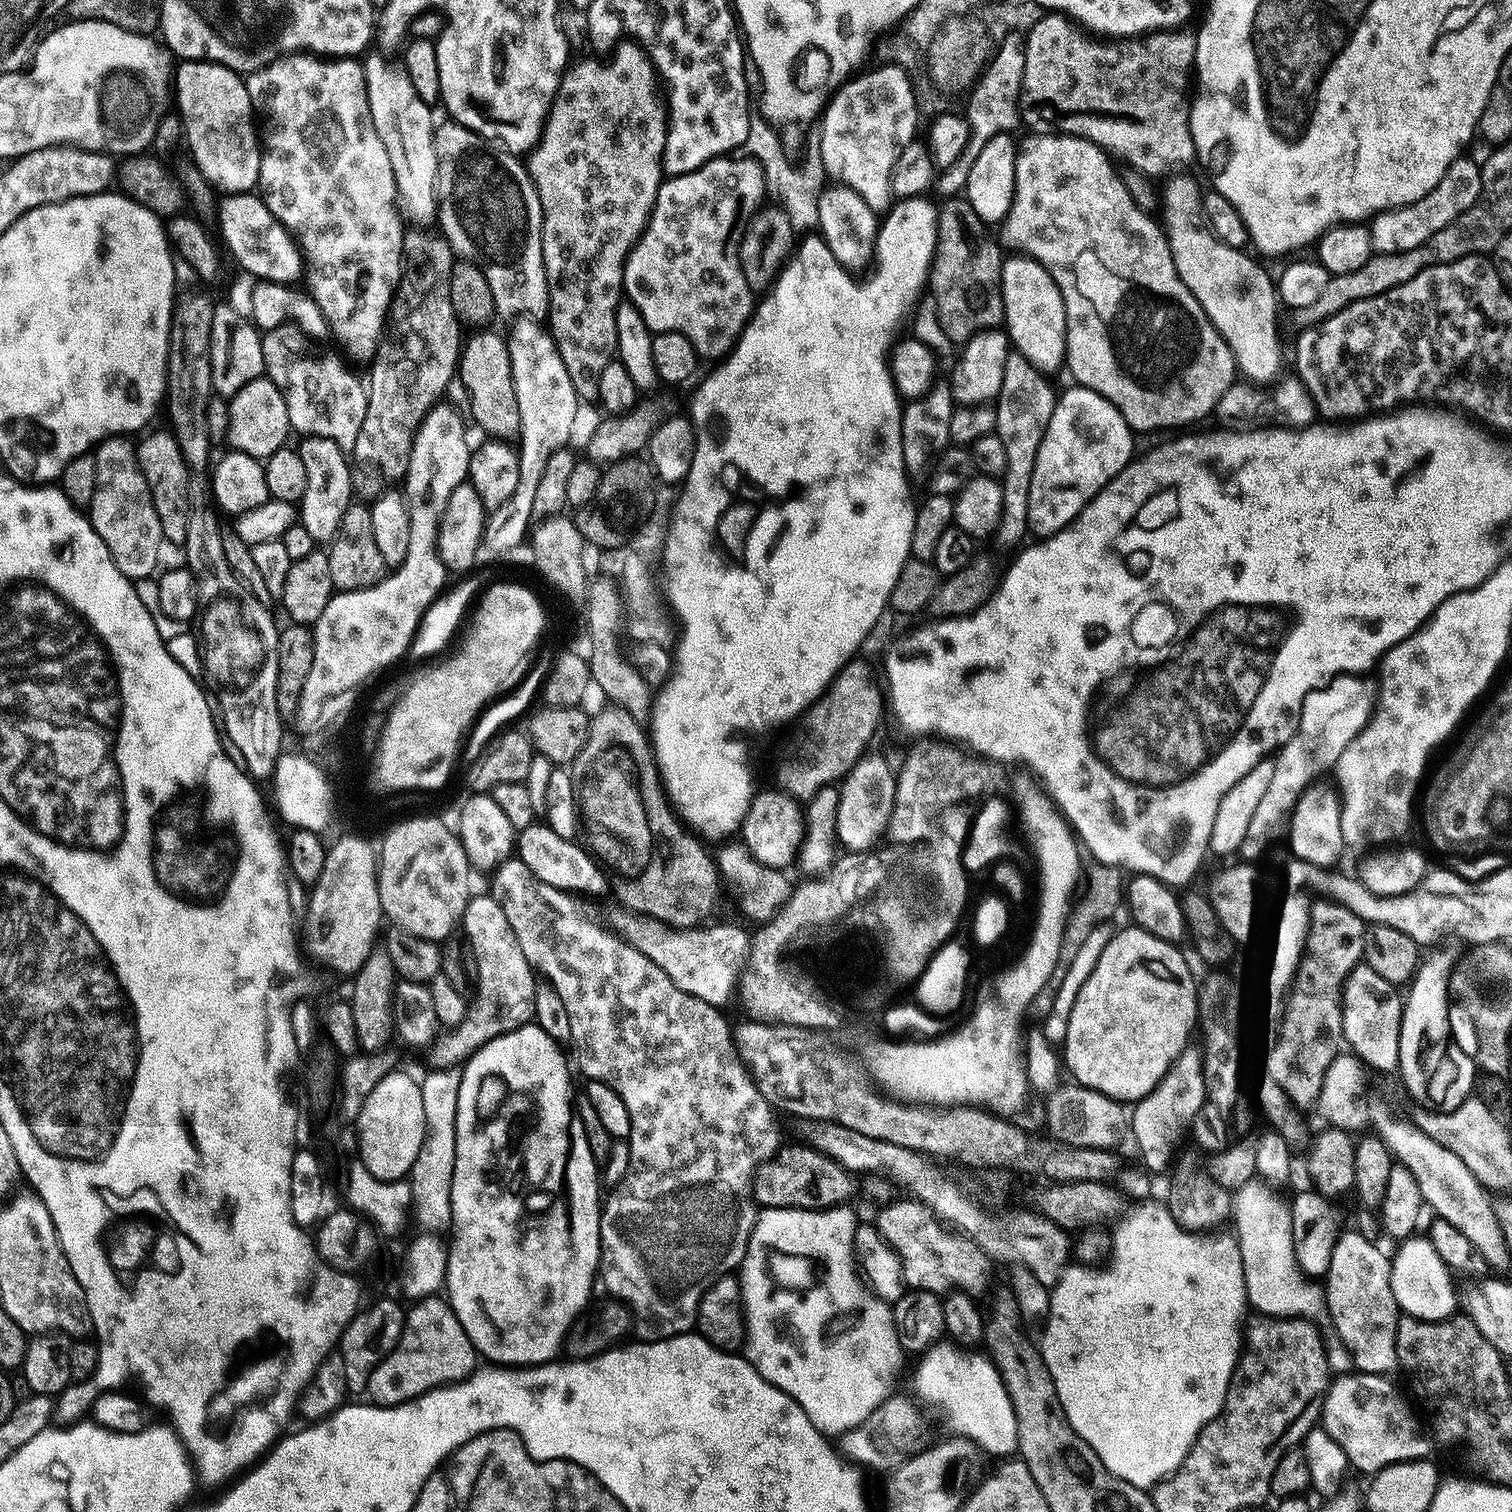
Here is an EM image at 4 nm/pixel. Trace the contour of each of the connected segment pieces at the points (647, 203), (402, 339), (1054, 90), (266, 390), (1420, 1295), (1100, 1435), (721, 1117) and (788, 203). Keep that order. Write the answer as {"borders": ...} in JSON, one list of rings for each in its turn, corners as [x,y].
{"borders":[[[[624,38],[611,49],[609,60],[595,60],[588,56],[585,60],[569,63],[560,77],[560,85],[556,97],[548,108],[544,118],[544,127],[540,129],[540,138],[532,145],[526,156],[526,167],[534,186],[538,190],[538,202],[542,206],[542,258],[548,283],[548,314],[547,327],[552,333],[558,354],[562,358],[562,366],[566,366],[566,374],[570,374],[570,382],[574,382],[574,390],[581,401],[595,401],[598,397],[598,378],[602,370],[616,356],[618,330],[616,329],[616,311],[622,302],[624,291],[624,264],[633,246],[640,240],[648,220],[652,217],[652,208],[656,204],[656,195],[662,181],[665,179],[664,147],[668,137],[668,110],[661,85],[658,83],[656,67],[648,53],[640,47],[637,41]]],[[[412,226],[404,233],[400,281],[396,283],[392,293],[380,345],[376,347],[376,354],[370,361],[372,373],[366,376],[368,389],[366,418],[362,418],[362,430],[358,430],[358,442],[354,442],[350,453],[352,491],[357,497],[368,502],[375,500],[385,491],[391,485],[388,484],[391,480],[403,481],[410,466],[410,450],[414,446],[416,431],[420,429],[420,423],[426,418],[428,411],[435,408],[443,397],[440,395],[447,390],[448,383],[451,380],[453,383],[460,363],[462,325],[454,314],[454,306],[450,302],[450,270],[454,263],[454,253],[443,234],[436,230],[427,232],[424,228],[427,227]]],[[[1059,14],[1042,16],[1033,19],[1032,27],[1027,29],[1024,58],[1028,64],[1028,84],[1048,84],[1044,96],[1036,92],[1040,116],[1048,116],[1047,127],[1066,136],[1081,136],[1094,142],[1119,163],[1121,160],[1122,165],[1144,176],[1168,178],[1183,173],[1187,169],[1184,167],[1196,160],[1194,138],[1190,134],[1190,81],[1196,63],[1195,35],[1188,30],[1165,30],[1147,33],[1143,38],[1124,38],[1119,43],[1099,42],[1080,31],[1067,17]]],[[[267,375],[260,376],[254,382],[246,382],[238,394],[228,400],[230,406],[230,430],[226,441],[229,449],[250,454],[258,461],[267,460],[274,450],[285,447],[290,437],[290,414],[286,414],[286,398],[274,386]]],[[[1413,1234],[1408,1237],[1412,1244],[1407,1240],[1403,1241],[1408,1248],[1403,1244],[1399,1245],[1404,1252],[1401,1252],[1398,1247],[1395,1249],[1394,1254],[1400,1257],[1400,1260],[1397,1260],[1394,1255],[1391,1257],[1392,1265],[1396,1268],[1394,1298],[1403,1315],[1413,1316],[1419,1320],[1446,1320],[1457,1311],[1456,1284],[1452,1281],[1454,1273],[1442,1258],[1436,1260],[1438,1250],[1432,1252],[1433,1245],[1428,1248],[1431,1240],[1424,1244],[1427,1238],[1427,1235],[1424,1234]]],[[[1137,1203],[1134,1206],[1137,1208],[1130,1209],[1117,1222],[1116,1229],[1111,1229],[1110,1255],[1105,1268],[1079,1262],[1069,1263],[1065,1267],[1056,1285],[1050,1289],[1050,1306],[1043,1321],[1044,1337],[1038,1340],[1038,1347],[1050,1370],[1050,1378],[1054,1378],[1054,1390],[1058,1390],[1058,1402],[1062,1402],[1068,1424],[1091,1446],[1094,1454],[1102,1458],[1106,1470],[1145,1490],[1167,1480],[1179,1468],[1198,1434],[1224,1408],[1228,1387],[1246,1343],[1246,1336],[1242,1331],[1244,1315],[1250,1312],[1240,1243],[1235,1235],[1231,1231],[1186,1229],[1170,1214],[1167,1203],[1150,1203]]],[[[509,858],[503,860],[499,866],[491,873],[490,879],[492,879],[492,888],[490,888],[490,894],[498,902],[498,906],[502,906],[503,912],[506,914],[507,920],[510,922],[510,930],[514,930],[514,938],[518,938],[518,946],[522,946],[522,954],[526,954],[526,962],[530,962],[533,972],[537,977],[546,979],[547,987],[553,988],[558,994],[558,998],[562,1000],[562,1006],[566,1006],[566,1014],[570,1018],[570,1034],[572,1035],[570,1041],[570,1048],[576,1051],[576,1064],[580,1067],[580,1072],[584,1075],[584,1078],[588,1080],[597,1080],[602,1082],[606,1086],[610,1086],[610,1090],[614,1090],[614,1094],[618,1094],[618,1098],[622,1098],[622,1102],[626,1102],[626,1110],[630,1114],[630,1134],[628,1135],[628,1153],[630,1154],[630,1162],[628,1163],[628,1169],[626,1174],[622,1178],[622,1182],[615,1185],[611,1189],[612,1192],[607,1193],[606,1199],[602,1204],[602,1211],[600,1214],[600,1266],[598,1269],[599,1279],[604,1280],[604,1288],[609,1297],[615,1298],[622,1304],[628,1305],[632,1310],[635,1323],[638,1325],[638,1332],[640,1332],[645,1341],[649,1340],[665,1340],[671,1336],[683,1336],[691,1333],[696,1326],[696,1315],[698,1314],[698,1306],[702,1302],[702,1298],[706,1294],[706,1290],[711,1284],[718,1278],[735,1273],[739,1269],[742,1258],[746,1254],[746,1246],[750,1242],[750,1234],[754,1230],[754,1222],[756,1221],[756,1214],[758,1211],[758,1205],[756,1199],[752,1197],[752,1179],[756,1176],[756,1171],[760,1164],[764,1164],[772,1156],[776,1155],[782,1147],[782,1141],[780,1141],[780,1128],[776,1125],[777,1113],[774,1111],[771,1104],[766,1102],[766,1098],[758,1090],[758,1086],[752,1080],[752,1075],[748,1073],[748,1067],[742,1062],[742,1058],[738,1054],[736,1044],[732,1040],[733,1029],[728,1028],[728,1020],[723,1015],[725,1014],[721,1009],[710,1006],[706,1002],[702,1002],[702,998],[694,998],[694,994],[686,994],[686,990],[678,990],[678,986],[674,986],[674,982],[670,982],[670,977],[666,975],[666,970],[662,970],[662,966],[654,966],[654,962],[650,962],[650,958],[646,958],[646,954],[642,954],[634,948],[634,946],[627,943],[623,936],[619,936],[611,927],[599,924],[598,921],[592,917],[592,912],[583,904],[585,901],[581,899],[579,895],[571,892],[563,892],[558,890],[554,886],[546,886],[546,882],[542,882],[538,878],[534,878],[534,874],[530,874],[530,869],[526,866],[526,862],[522,862],[518,858]]],[[[759,114],[750,115],[750,130],[746,134],[746,142],[743,146],[745,153],[751,154],[759,160],[766,169],[767,179],[776,187],[776,192],[780,195],[778,204],[784,208],[789,220],[796,230],[815,229],[818,225],[818,202],[816,197],[820,195],[821,188],[826,182],[824,163],[822,162],[822,150],[820,149],[820,133],[812,130],[808,136],[808,141],[804,144],[804,153],[800,156],[797,164],[791,164],[784,157],[784,148],[780,145],[780,136],[769,121]]]]}

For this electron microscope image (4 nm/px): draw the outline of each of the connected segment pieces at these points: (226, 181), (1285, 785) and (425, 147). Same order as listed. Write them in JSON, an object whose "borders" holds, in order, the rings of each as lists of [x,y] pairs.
{"borders":[[[[180,60],[174,68],[174,108],[183,124],[187,151],[220,194],[252,192],[260,182],[262,144],[244,82],[241,73],[208,60]]],[[[1341,674],[1333,676],[1323,686],[1306,694],[1302,710],[1294,724],[1292,736],[1275,753],[1274,774],[1264,792],[1246,836],[1242,838],[1238,856],[1244,862],[1256,862],[1271,844],[1282,841],[1289,835],[1292,812],[1300,796],[1326,768],[1333,769],[1346,746],[1368,725],[1376,710],[1378,684],[1368,674]]],[[[369,51],[362,60],[366,98],[370,102],[370,118],[374,118],[374,130],[378,130],[382,146],[386,146],[386,154],[390,157],[390,170],[394,170],[396,194],[407,219],[412,219],[412,222],[432,222],[436,220],[438,174],[438,158],[434,150],[436,133],[434,119],[432,120],[433,109],[426,102],[422,102],[422,98],[418,98],[403,63],[396,61],[395,64],[383,56],[383,51],[377,51]]]]}

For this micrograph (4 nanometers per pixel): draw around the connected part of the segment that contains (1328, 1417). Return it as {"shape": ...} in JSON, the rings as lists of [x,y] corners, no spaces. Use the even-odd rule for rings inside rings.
{"shape":[[[1361,1372],[1339,1375],[1329,1385],[1320,1411],[1323,1430],[1345,1451],[1349,1465],[1367,1474],[1375,1474],[1394,1463],[1422,1460],[1433,1455],[1433,1437],[1426,1428],[1424,1433],[1415,1410],[1389,1380],[1385,1375]]]}

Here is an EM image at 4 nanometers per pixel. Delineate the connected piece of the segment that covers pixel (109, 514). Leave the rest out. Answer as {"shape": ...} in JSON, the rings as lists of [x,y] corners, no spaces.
{"shape":[[[109,436],[96,445],[94,455],[98,466],[98,482],[86,512],[94,530],[106,542],[106,550],[110,550],[114,566],[118,566],[124,576],[135,582],[147,580],[157,571],[160,544],[163,545],[165,539],[158,522],[158,510],[154,510],[146,478],[136,461],[136,444],[128,440],[131,439]]]}

